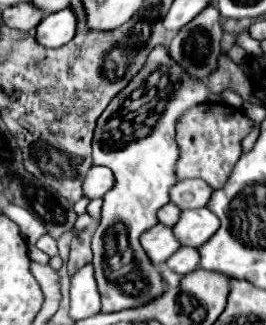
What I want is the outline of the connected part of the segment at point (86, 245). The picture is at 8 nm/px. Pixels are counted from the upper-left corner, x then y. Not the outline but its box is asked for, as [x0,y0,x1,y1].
[69,229,91,275]

